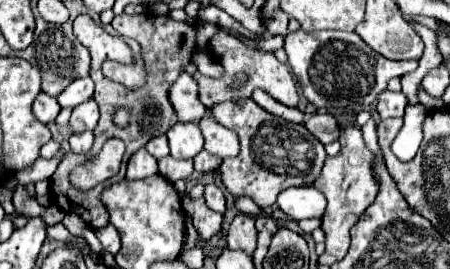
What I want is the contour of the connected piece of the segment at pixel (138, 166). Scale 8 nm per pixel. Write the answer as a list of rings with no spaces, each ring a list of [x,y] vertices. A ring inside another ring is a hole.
[[[145,148],[137,150],[127,164],[127,180],[143,180],[153,174],[157,174],[157,160]]]

